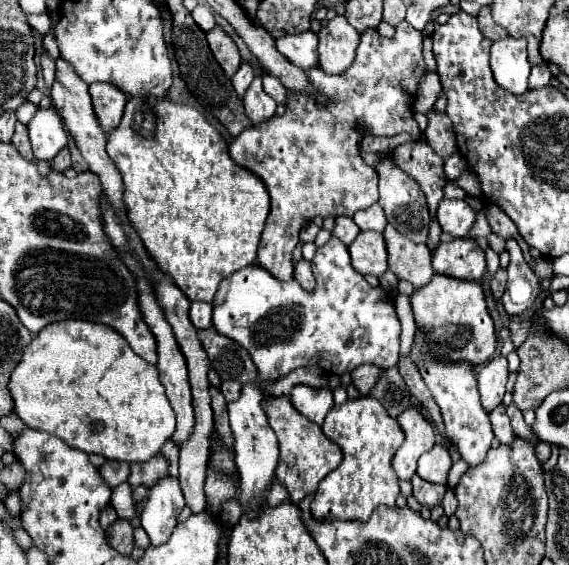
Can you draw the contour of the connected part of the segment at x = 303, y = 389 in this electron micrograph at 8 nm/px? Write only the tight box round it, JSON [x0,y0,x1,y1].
[289,385,333,425]

